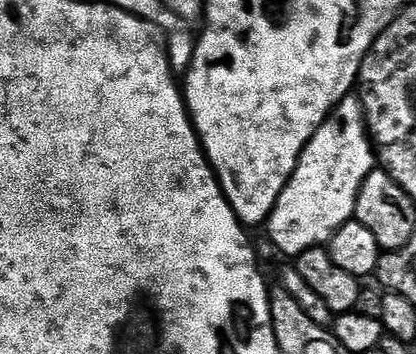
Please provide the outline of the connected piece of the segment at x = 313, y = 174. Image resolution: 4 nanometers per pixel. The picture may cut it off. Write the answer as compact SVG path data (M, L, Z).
M351 94L330 111L329 118L304 146L292 178L276 198L276 206L264 225L265 231L270 231L271 242L290 258L297 258L309 248L329 245L332 234L354 219L360 186L375 168L376 153L366 130L362 104L357 95Z

